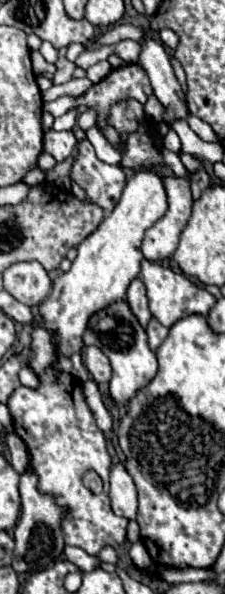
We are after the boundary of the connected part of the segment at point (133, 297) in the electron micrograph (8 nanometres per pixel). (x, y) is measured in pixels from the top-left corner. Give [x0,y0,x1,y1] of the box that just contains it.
[126,279,152,329]

